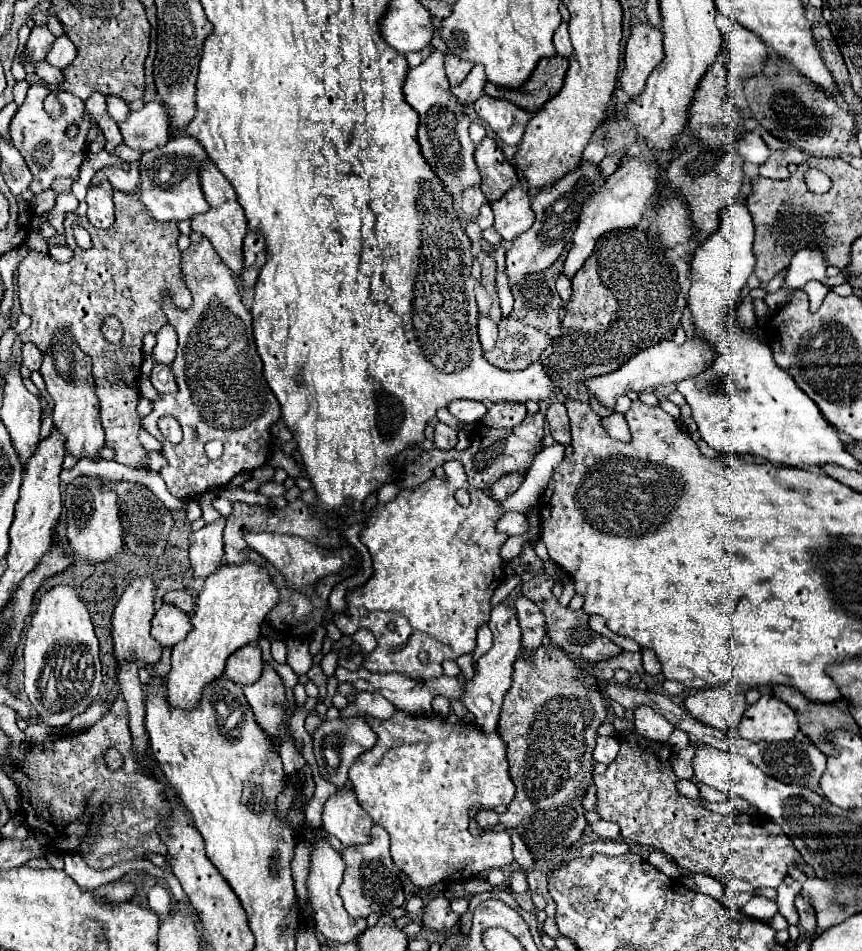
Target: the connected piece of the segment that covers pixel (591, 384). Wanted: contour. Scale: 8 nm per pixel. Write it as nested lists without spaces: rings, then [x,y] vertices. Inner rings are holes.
[[[698,338],[686,340],[684,346],[676,346],[674,342],[666,340],[666,342],[660,342],[656,346],[650,346],[642,352],[638,352],[626,364],[622,364],[618,370],[604,374],[604,376],[588,378],[584,384],[586,384],[588,394],[592,394],[598,404],[602,404],[608,410],[614,410],[618,396],[624,396],[626,392],[644,392],[648,388],[666,386],[666,384],[674,384],[678,380],[696,376],[698,372],[702,372],[712,362],[712,358],[714,358],[714,350]]]

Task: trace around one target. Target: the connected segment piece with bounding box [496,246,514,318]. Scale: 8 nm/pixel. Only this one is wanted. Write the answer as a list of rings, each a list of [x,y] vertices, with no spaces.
[[[498,246],[498,248],[496,248],[496,287],[498,297],[500,299],[500,307],[503,318],[506,318],[510,314],[514,305],[514,298],[510,290],[508,276],[505,272],[505,258],[506,252],[504,252],[504,248],[500,248],[500,246]]]

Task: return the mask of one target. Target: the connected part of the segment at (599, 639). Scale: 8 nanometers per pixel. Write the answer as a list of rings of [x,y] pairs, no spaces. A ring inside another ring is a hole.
[[[528,542],[520,554],[520,560],[530,564],[530,574],[534,574],[534,578],[530,578],[528,582],[522,584],[522,594],[526,598],[530,598],[532,602],[538,604],[538,608],[544,612],[546,616],[546,630],[548,630],[548,636],[552,638],[552,642],[556,646],[560,646],[562,650],[566,650],[568,654],[574,654],[582,660],[588,660],[588,662],[600,662],[600,660],[608,660],[608,658],[616,658],[622,648],[618,644],[614,644],[610,638],[594,632],[590,626],[588,626],[588,614],[584,610],[570,610],[570,608],[564,608],[560,606],[560,602],[554,598],[554,594],[550,592],[550,578],[548,576],[540,576],[540,570],[542,570],[542,560],[534,554],[534,548],[532,548],[532,542]]]

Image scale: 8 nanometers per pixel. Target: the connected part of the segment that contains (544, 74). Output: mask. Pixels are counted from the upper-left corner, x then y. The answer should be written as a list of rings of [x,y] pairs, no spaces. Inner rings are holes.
[[[558,54],[552,58],[542,58],[536,66],[536,72],[528,78],[528,84],[522,86],[522,92],[502,88],[492,82],[486,82],[484,90],[492,98],[510,100],[512,104],[516,104],[524,110],[528,108],[530,112],[536,112],[538,108],[542,108],[542,104],[546,100],[550,100],[552,96],[556,96],[560,92],[568,64],[570,64],[570,60],[564,56],[558,56]]]

